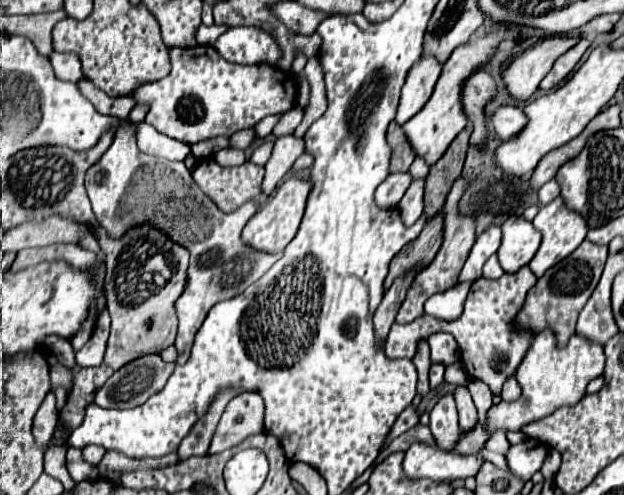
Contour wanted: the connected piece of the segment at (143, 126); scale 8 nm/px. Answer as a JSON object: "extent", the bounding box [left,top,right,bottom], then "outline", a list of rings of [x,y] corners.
{"extent":[136,122,190,160],"outline":[[[146,122],[138,124],[136,136],[138,136],[138,148],[150,156],[158,156],[166,160],[184,160],[190,152],[188,144],[160,134],[156,128],[152,128]]]}

